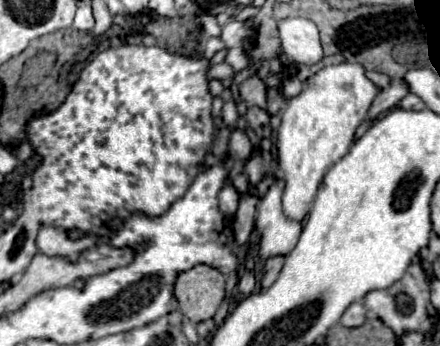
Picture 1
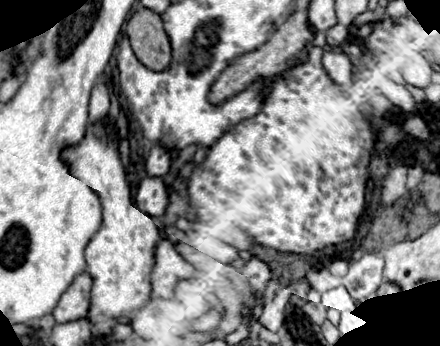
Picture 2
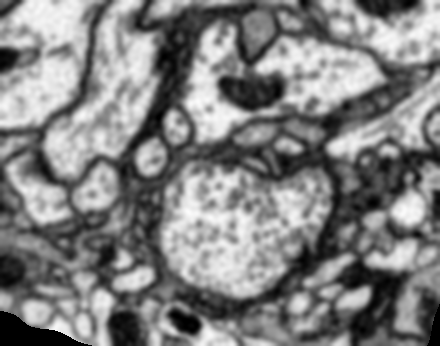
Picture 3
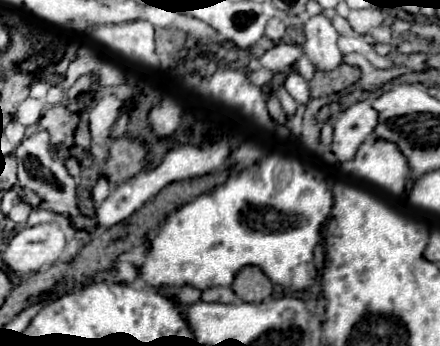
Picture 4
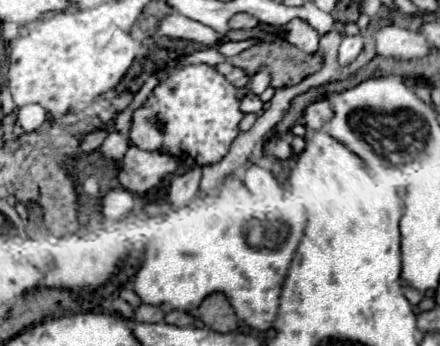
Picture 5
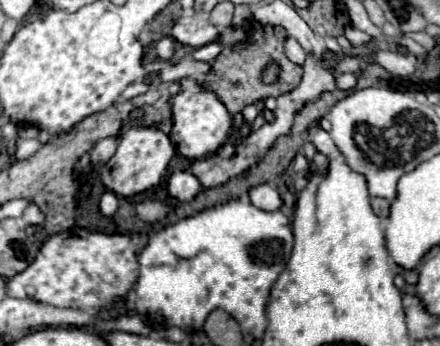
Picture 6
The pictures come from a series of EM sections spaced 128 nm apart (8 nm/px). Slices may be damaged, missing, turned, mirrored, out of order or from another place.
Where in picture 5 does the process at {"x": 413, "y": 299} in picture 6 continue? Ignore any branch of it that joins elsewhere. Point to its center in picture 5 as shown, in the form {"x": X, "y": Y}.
{"x": 438, "y": 319}

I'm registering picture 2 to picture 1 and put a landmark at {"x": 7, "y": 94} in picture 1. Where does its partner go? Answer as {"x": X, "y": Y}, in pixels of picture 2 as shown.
{"x": 430, "y": 162}

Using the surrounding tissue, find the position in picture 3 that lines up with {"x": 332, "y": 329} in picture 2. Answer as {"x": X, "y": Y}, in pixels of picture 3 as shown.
{"x": 155, "y": 344}

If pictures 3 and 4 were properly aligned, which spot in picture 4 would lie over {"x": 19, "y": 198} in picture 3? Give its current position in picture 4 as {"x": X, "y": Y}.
{"x": 425, "y": 96}

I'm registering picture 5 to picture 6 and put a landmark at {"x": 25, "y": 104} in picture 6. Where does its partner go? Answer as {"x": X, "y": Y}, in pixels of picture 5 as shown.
{"x": 27, "y": 99}

